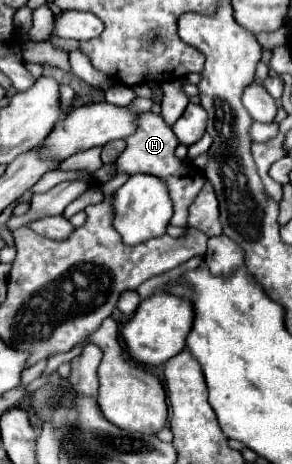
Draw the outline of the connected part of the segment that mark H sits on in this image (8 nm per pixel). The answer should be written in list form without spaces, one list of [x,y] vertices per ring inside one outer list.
[[[151,111],[141,113],[141,121],[137,121],[137,129],[133,135],[129,135],[125,139],[127,147],[125,151],[119,155],[119,159],[113,163],[117,165],[117,173],[127,173],[127,175],[137,175],[137,173],[145,173],[145,175],[153,175],[153,177],[161,177],[169,189],[169,197],[173,201],[173,217],[171,217],[171,225],[177,227],[187,227],[187,207],[191,205],[193,197],[201,191],[201,187],[205,185],[205,175],[201,169],[197,169],[193,163],[183,161],[175,155],[175,147],[179,145],[173,129],[163,121],[161,115],[155,115]]]

